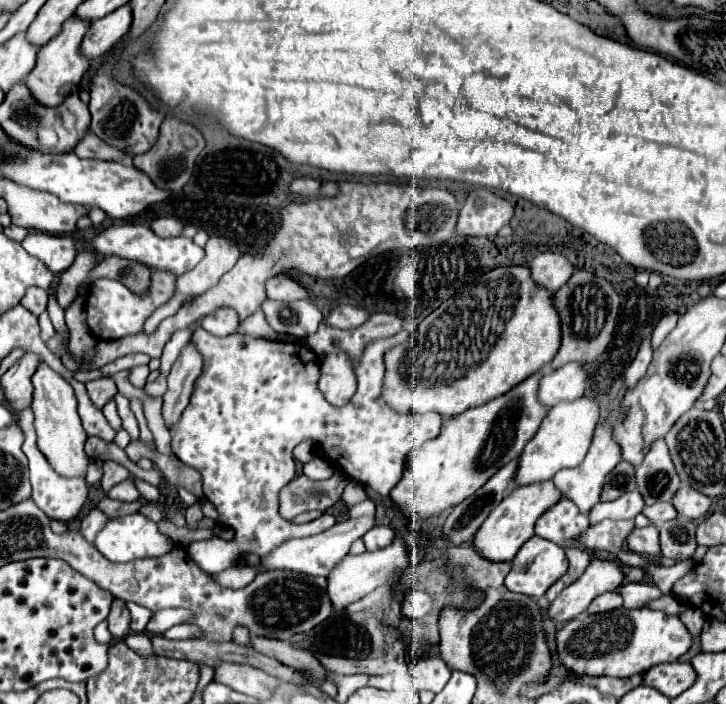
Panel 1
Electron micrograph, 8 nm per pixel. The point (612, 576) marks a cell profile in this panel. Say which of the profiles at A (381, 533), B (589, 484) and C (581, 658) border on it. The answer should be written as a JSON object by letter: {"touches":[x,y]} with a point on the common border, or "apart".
{"A":"apart","B":"apart","C":{"touches":[574,618]}}

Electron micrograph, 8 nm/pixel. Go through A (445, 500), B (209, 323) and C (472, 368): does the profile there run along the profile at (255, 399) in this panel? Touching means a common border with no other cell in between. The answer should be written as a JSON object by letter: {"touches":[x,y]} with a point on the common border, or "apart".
{"A":{"touches":[410,453]},"B":{"touches":[213,334]},"C":{"touches":[387,402]}}

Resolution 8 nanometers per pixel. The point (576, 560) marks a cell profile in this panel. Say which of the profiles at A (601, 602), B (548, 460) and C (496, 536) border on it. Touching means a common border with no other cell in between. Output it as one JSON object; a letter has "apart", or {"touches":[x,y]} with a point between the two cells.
{"A":"apart","B":"apart","C":"apart"}

